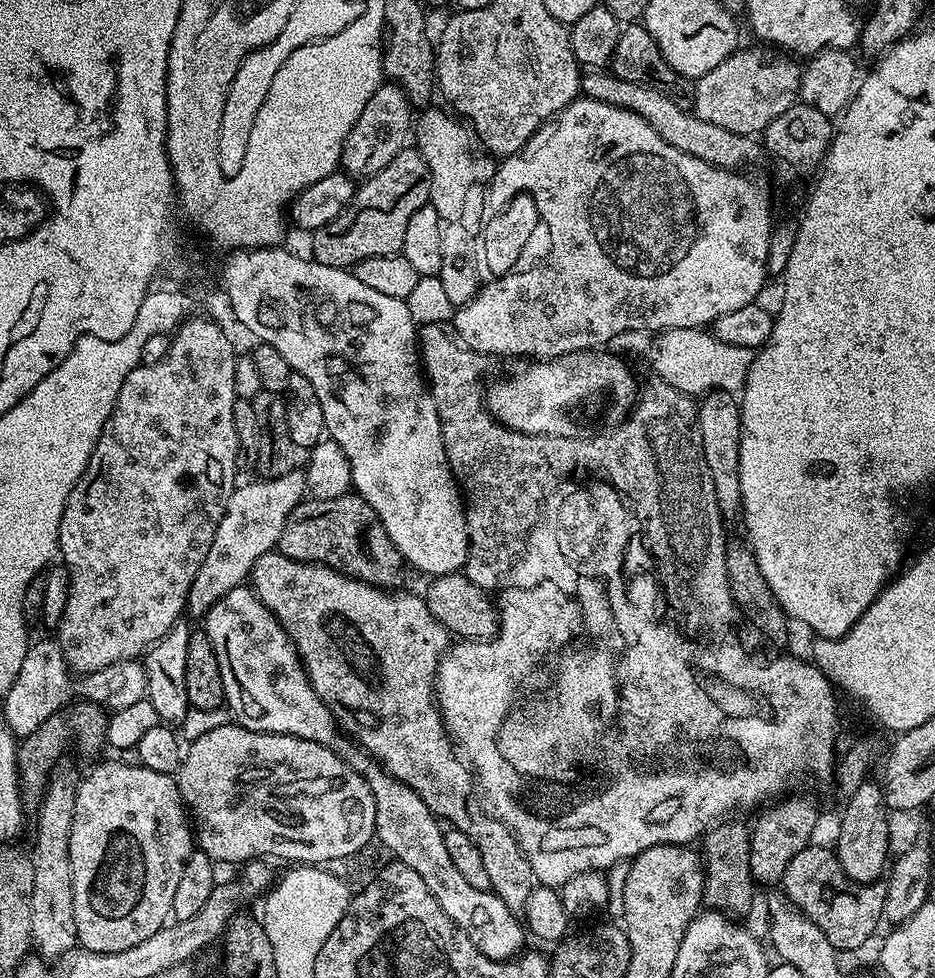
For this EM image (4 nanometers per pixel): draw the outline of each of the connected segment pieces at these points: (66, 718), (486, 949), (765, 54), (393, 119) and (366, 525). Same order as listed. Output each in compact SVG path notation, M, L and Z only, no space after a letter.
M81 699L79 703L69 703L63 710L47 718L38 730L19 741L16 749L16 766L20 769L20 782L25 793L43 793L49 776L57 767L56 759L71 744L84 756L92 756L100 747L105 747L109 713L89 700Z
M251 587L230 590L230 594L214 602L202 618L202 630L210 638L214 654L218 654L226 708L236 715L233 716L235 723L251 732L272 732L275 736L297 736L318 742L338 753L363 778L366 786L370 786L370 794L374 794L375 839L381 840L393 852L391 855L395 859L417 872L418 878L426 882L430 894L438 898L438 906L446 910L462 934L466 934L466 938L470 938L486 958L511 960L519 957L526 948L526 928L521 917L489 889L477 890L462 878L446 850L445 829L426 802L422 802L414 790L389 776L385 768L342 734L336 717L308 683L296 645L280 627L276 615L256 597Z
M775 46L756 47L760 48L741 47L733 52L730 58L718 62L718 66L714 66L714 70L698 77L690 96L691 111L695 112L698 118L702 118L706 122L714 122L714 126L722 126L722 130L755 137L757 134L763 133L764 128L770 126L770 122L774 122L774 118L778 118L778 114L786 114L786 110L790 110L790 106L797 103L800 94L801 65L799 63L796 65L797 61L789 53Z
M381 83L374 94L370 94L370 102L366 102L362 114L358 114L358 122L344 139L344 149L340 155L343 171L353 178L378 174L409 143L413 128L414 106L408 101L408 95L398 84Z
M345 494L338 498L314 500L305 498L286 518L282 534L276 548L286 558L306 562L307 564L324 564L356 580L373 584L375 588L396 590L404 580L404 555L390 542L382 522L374 514L371 506L355 494Z

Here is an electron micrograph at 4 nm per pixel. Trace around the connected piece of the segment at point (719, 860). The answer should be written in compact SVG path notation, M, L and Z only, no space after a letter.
M721 822L709 828L702 837L702 863L704 866L704 904L709 909L722 912L729 918L744 918L752 908L756 892L750 870L749 825Z

